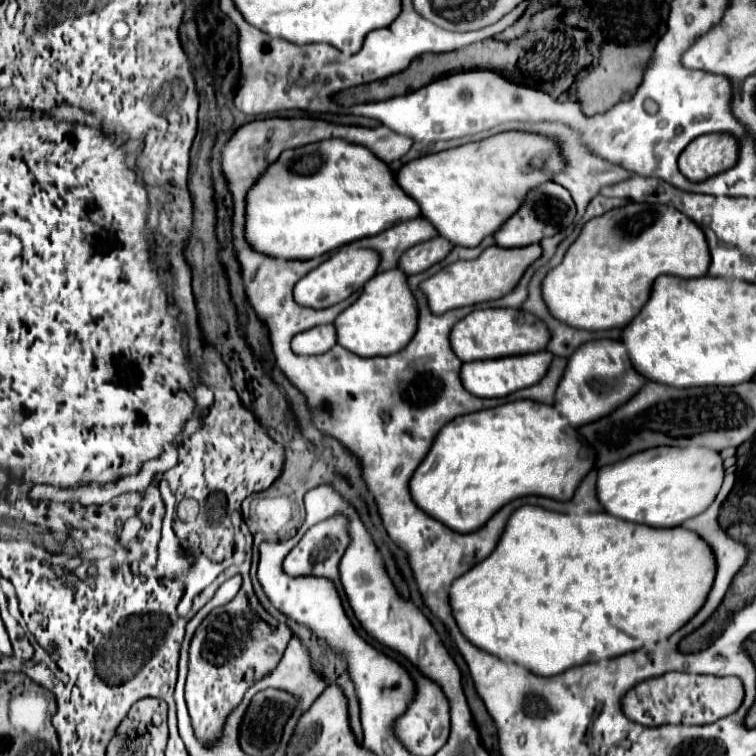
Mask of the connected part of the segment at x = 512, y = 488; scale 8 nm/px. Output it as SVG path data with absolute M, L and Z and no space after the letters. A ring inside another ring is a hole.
M530 399L498 405L468 415L460 415L438 433L426 459L416 469L410 481L412 499L434 519L442 521L458 533L472 533L486 525L486 521L506 503L526 497L542 495L556 501L570 501L580 481L592 469L592 451L584 455L584 443L578 429L564 427L554 405L544 405Z

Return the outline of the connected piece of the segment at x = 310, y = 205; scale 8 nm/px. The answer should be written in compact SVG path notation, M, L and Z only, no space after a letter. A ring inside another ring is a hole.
M344 139L284 151L248 191L246 203L248 243L264 255L282 259L320 257L420 215L416 201L400 191L392 169L370 149Z

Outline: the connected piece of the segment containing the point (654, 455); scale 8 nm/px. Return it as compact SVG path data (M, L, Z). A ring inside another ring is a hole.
M662 445L636 453L628 461L608 465L608 469L598 469L598 499L604 511L620 519L650 527L676 527L712 505L722 479L724 465L718 451L700 447L672 449Z

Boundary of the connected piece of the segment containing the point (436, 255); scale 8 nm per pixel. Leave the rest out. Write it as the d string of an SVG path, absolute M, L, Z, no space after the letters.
M434 237L430 241L418 243L412 249L408 249L402 259L400 259L400 269L406 275L414 275L414 273L422 273L428 267L432 267L434 263L440 263L450 251L452 251L452 243L444 241L444 237Z

